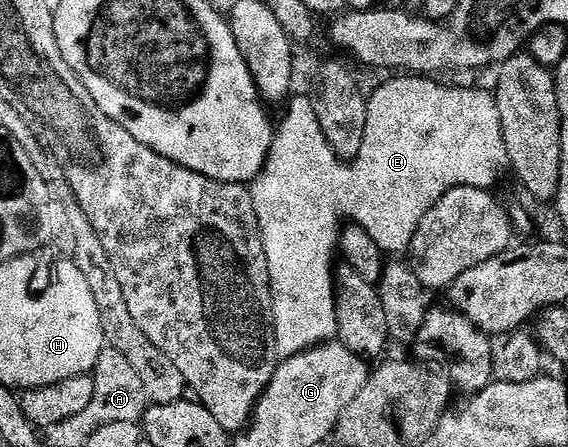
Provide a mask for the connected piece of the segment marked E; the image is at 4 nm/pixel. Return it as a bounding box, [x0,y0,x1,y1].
[249,74,509,360]

